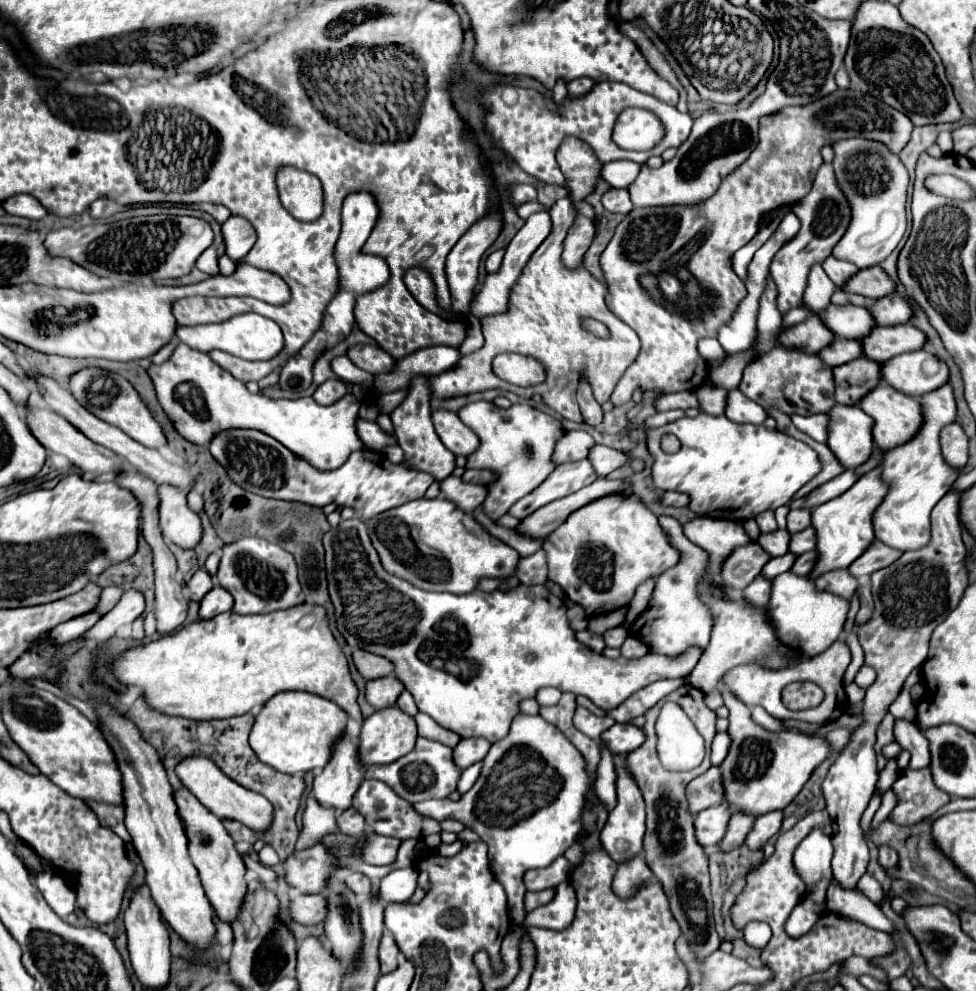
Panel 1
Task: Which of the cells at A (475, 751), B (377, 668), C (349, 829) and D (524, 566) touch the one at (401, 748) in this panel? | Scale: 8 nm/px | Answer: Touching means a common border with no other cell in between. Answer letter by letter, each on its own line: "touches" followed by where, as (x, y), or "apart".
A: apart
B: apart
C: apart
D: apart

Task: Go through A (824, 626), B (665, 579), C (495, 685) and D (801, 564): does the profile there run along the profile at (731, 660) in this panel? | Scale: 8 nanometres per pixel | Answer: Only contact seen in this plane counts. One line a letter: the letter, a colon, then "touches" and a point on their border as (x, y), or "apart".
A: touches (775, 631)
B: touches (712, 615)
C: touches (696, 664)
D: apart

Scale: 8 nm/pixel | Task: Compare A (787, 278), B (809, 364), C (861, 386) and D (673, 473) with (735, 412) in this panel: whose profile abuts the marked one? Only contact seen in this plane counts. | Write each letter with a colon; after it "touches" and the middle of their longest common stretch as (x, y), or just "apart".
A: apart
B: touches (752, 400)
C: apart
D: touches (741, 422)

